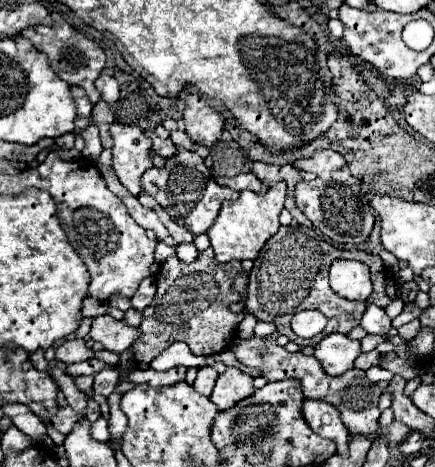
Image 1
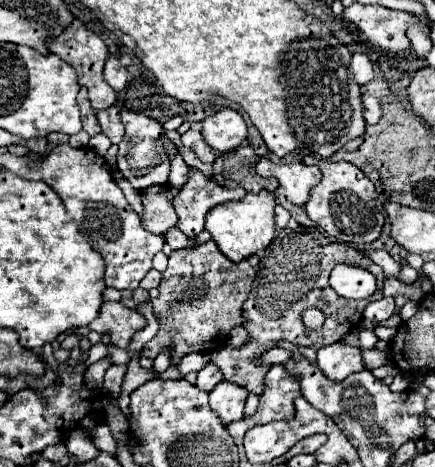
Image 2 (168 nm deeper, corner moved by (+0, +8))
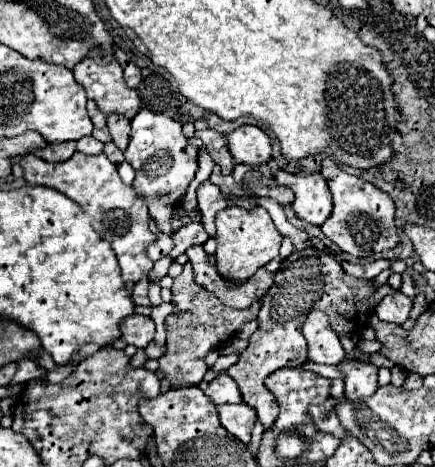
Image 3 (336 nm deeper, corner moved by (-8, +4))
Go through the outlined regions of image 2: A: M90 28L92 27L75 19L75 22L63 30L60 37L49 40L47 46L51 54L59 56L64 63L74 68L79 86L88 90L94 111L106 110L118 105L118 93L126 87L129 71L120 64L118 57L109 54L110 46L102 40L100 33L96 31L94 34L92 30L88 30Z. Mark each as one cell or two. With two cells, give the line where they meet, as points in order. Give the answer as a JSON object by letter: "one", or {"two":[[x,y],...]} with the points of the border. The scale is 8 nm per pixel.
{"A":{"two":[[109,54],[105,60],[102,75],[105,81],[117,93]]}}

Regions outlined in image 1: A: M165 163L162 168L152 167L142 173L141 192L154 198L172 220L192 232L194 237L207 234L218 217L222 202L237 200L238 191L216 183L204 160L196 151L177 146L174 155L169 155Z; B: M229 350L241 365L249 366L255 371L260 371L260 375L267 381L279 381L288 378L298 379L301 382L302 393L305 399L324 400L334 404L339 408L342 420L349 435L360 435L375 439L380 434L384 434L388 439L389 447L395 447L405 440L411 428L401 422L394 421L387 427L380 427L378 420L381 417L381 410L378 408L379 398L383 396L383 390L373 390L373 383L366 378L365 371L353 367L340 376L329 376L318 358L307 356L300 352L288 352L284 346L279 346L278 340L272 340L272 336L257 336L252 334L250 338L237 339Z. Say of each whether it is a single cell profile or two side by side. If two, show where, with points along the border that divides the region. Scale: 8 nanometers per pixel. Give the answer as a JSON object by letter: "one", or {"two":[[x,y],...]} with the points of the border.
{"A":"one","B":"one"}

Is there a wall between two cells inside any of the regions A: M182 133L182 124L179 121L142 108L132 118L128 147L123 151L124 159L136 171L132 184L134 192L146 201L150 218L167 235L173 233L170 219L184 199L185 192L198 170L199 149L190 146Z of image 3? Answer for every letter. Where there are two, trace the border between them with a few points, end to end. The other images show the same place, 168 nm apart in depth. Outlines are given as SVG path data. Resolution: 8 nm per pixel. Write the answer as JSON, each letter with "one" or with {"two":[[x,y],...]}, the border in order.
{"A":"one"}

